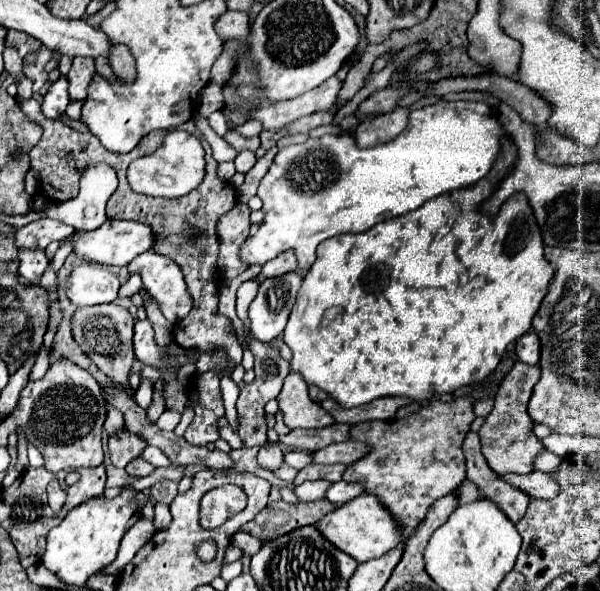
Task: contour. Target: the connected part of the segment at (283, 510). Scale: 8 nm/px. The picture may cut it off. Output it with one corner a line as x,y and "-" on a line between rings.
323,498
315,502
299,502
299,504
287,504
279,500
267,504
241,530
255,536
259,542
267,542
267,538
279,538
283,534
289,534
291,530
297,530
299,526
315,524
335,508
337,508
335,504
325,502

